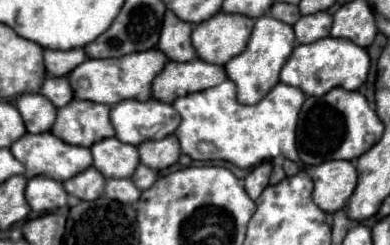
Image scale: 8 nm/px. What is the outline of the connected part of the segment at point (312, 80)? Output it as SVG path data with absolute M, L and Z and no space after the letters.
M325 37L309 45L297 45L281 69L281 83L299 87L305 95L321 95L333 87L343 87L349 91L359 89L369 73L369 55L359 45L351 41L341 41L335 37Z

